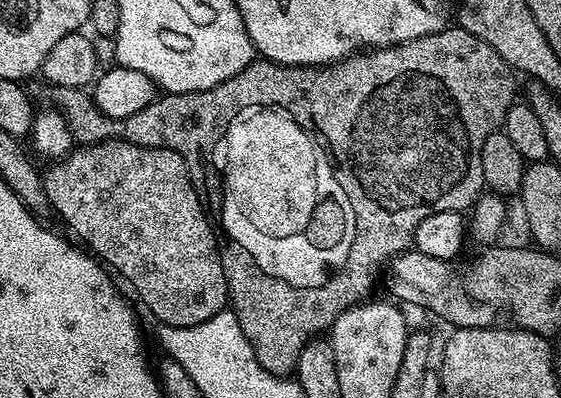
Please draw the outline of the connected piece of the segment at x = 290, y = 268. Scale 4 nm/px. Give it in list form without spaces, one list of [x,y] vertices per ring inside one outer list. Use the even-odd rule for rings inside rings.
[[[450,25],[442,31],[436,31],[418,39],[409,39],[406,43],[395,43],[391,47],[365,49],[358,54],[349,56],[348,59],[341,60],[340,63],[331,63],[319,67],[288,67],[282,63],[272,63],[270,59],[258,58],[256,61],[249,63],[247,69],[235,73],[235,77],[231,77],[211,89],[179,93],[178,95],[165,93],[154,99],[151,105],[147,105],[147,109],[139,109],[139,113],[131,113],[129,117],[119,117],[118,119],[112,119],[103,114],[99,109],[99,105],[95,105],[92,94],[84,87],[50,86],[48,90],[49,99],[53,102],[50,104],[61,112],[61,116],[67,121],[69,131],[78,144],[106,143],[109,139],[122,139],[128,143],[143,145],[144,147],[167,146],[173,151],[178,151],[185,158],[191,178],[199,173],[197,171],[197,153],[195,153],[199,141],[193,141],[193,139],[197,139],[197,137],[217,137],[221,125],[225,123],[225,119],[229,115],[233,115],[237,109],[241,109],[245,105],[257,103],[257,113],[251,115],[249,119],[237,119],[233,123],[233,127],[229,129],[227,139],[225,139],[227,141],[225,147],[229,145],[229,153],[225,153],[225,155],[229,155],[227,207],[253,207],[253,209],[225,209],[224,215],[227,215],[227,217],[223,217],[221,208],[209,207],[207,214],[209,223],[215,229],[220,229],[223,223],[237,223],[237,221],[245,223],[247,219],[251,219],[251,223],[257,221],[256,261],[253,251],[247,252],[247,249],[243,249],[243,245],[239,245],[239,241],[235,241],[223,233],[218,234],[217,237],[217,252],[221,254],[223,277],[227,281],[227,289],[229,290],[228,306],[235,313],[235,317],[239,321],[251,349],[255,351],[255,357],[259,361],[259,365],[263,365],[263,369],[267,369],[273,375],[285,377],[296,368],[303,345],[307,345],[310,339],[322,334],[321,291],[325,291],[325,287],[329,287],[329,291],[325,291],[325,295],[329,295],[329,303],[333,303],[333,311],[339,311],[337,309],[337,295],[341,295],[341,307],[344,309],[356,307],[357,304],[366,302],[372,296],[369,294],[372,293],[373,286],[377,283],[377,274],[380,271],[382,274],[383,268],[389,260],[401,254],[412,244],[415,229],[419,225],[419,221],[423,221],[423,217],[427,217],[431,213],[443,213],[444,211],[464,212],[466,209],[472,208],[473,204],[477,202],[485,187],[483,165],[481,164],[483,141],[487,141],[489,134],[498,130],[504,124],[507,109],[515,102],[513,77],[515,77],[515,71],[509,64],[505,63],[503,57],[491,45],[480,40],[479,37],[475,37],[473,33],[469,33],[463,27]],[[325,163],[333,170],[333,183],[337,186],[333,191],[333,199],[337,204],[334,207],[327,208],[326,211]]]

